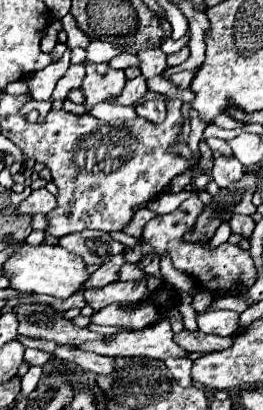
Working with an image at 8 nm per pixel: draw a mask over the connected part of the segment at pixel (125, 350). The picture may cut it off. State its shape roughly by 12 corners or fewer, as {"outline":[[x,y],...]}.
{"outline":[[169,321],[83,343],[109,357],[189,357]]}

